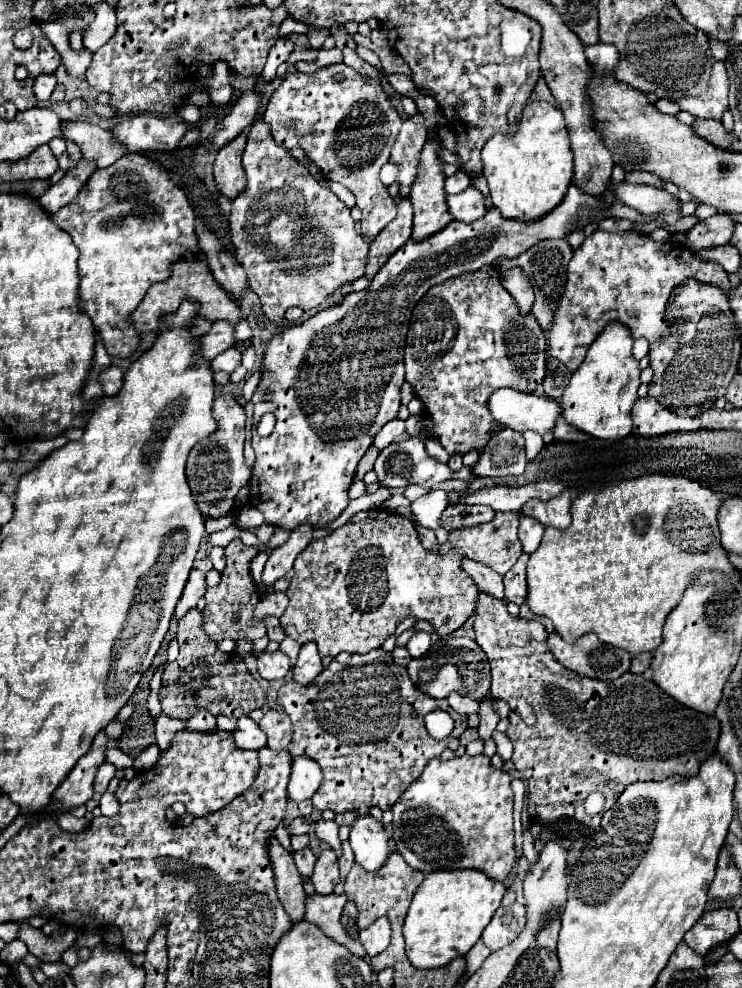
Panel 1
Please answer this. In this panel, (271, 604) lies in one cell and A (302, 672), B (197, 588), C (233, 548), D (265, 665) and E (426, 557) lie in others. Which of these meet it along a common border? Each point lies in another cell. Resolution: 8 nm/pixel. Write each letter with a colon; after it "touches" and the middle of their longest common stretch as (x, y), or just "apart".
A: apart
B: apart
C: touches (255, 607)
D: apart
E: touches (287, 604)

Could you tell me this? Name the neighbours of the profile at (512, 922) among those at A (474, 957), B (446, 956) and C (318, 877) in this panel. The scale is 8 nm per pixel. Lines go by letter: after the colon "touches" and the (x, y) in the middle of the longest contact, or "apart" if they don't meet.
A: touches (485, 944)
B: touches (489, 921)
C: apart

